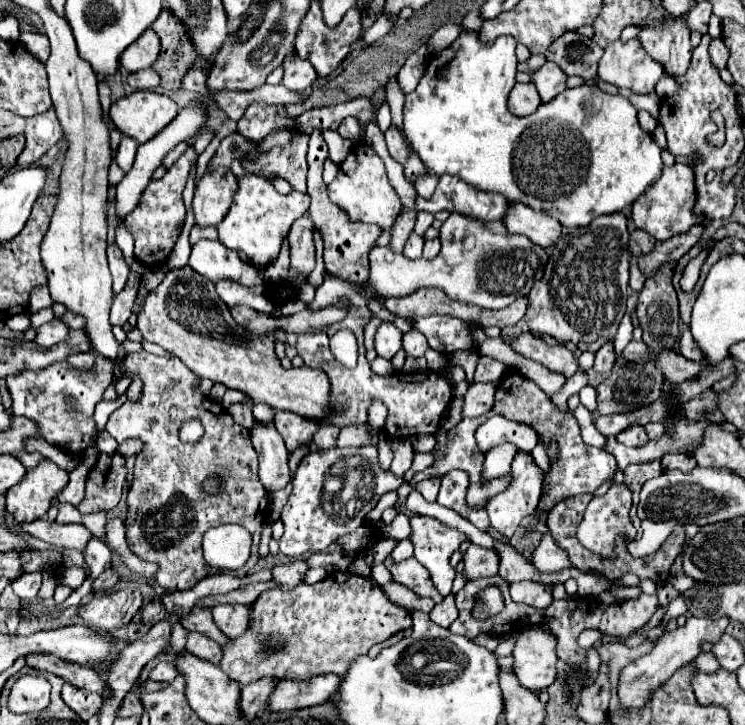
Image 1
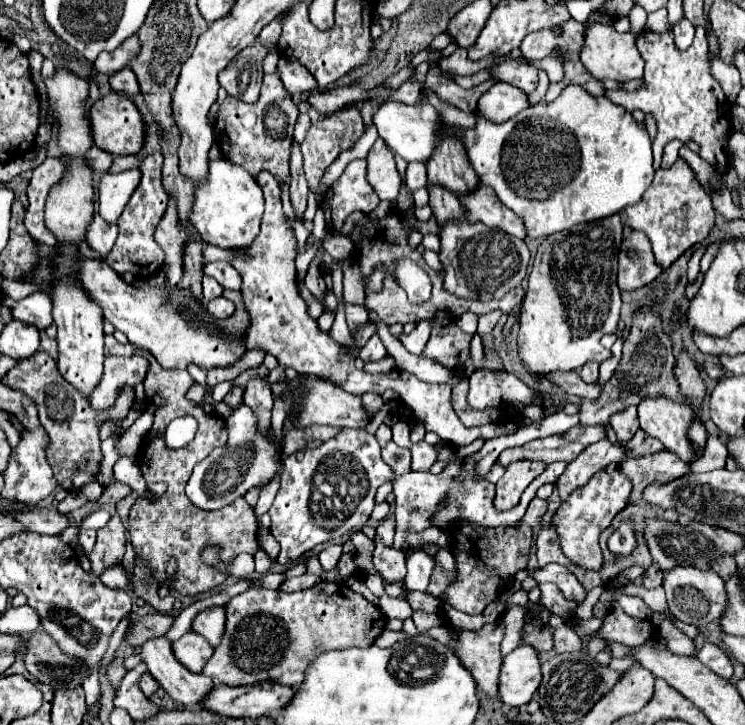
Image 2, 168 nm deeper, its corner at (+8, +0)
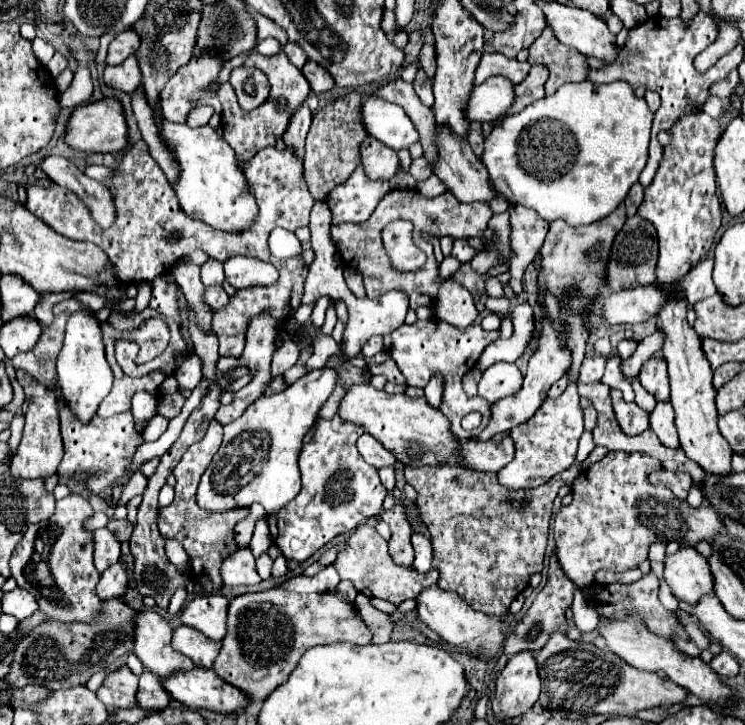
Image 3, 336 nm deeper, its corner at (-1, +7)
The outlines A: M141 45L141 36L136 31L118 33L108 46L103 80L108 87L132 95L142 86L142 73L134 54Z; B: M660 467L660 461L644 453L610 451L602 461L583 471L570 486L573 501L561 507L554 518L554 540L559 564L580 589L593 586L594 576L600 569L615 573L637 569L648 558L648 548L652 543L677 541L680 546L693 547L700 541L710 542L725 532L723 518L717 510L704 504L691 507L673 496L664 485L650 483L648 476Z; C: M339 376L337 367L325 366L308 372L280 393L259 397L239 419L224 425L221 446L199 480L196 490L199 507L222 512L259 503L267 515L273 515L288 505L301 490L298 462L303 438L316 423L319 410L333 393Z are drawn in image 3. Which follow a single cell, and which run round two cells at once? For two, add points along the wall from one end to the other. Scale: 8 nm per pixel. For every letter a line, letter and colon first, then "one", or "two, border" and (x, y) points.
A: two, border (133, 56), (129, 55), (119, 63), (106, 65)
B: one
C: one

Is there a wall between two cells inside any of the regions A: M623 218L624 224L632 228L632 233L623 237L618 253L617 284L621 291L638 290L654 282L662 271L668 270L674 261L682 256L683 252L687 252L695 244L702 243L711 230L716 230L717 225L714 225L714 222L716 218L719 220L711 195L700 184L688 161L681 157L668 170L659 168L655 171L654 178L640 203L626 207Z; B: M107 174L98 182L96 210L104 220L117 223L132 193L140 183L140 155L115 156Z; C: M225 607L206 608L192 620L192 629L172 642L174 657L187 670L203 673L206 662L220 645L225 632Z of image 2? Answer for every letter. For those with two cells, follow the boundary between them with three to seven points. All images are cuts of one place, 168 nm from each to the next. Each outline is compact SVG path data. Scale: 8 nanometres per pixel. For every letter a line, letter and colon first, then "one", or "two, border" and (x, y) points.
A: two, border (632, 229), (640, 230), (647, 237), (655, 262), (662, 270)
B: two, border (137, 168), (124, 169), (118, 173), (108, 173)
C: two, border (190, 631), (199, 633), (213, 649)

